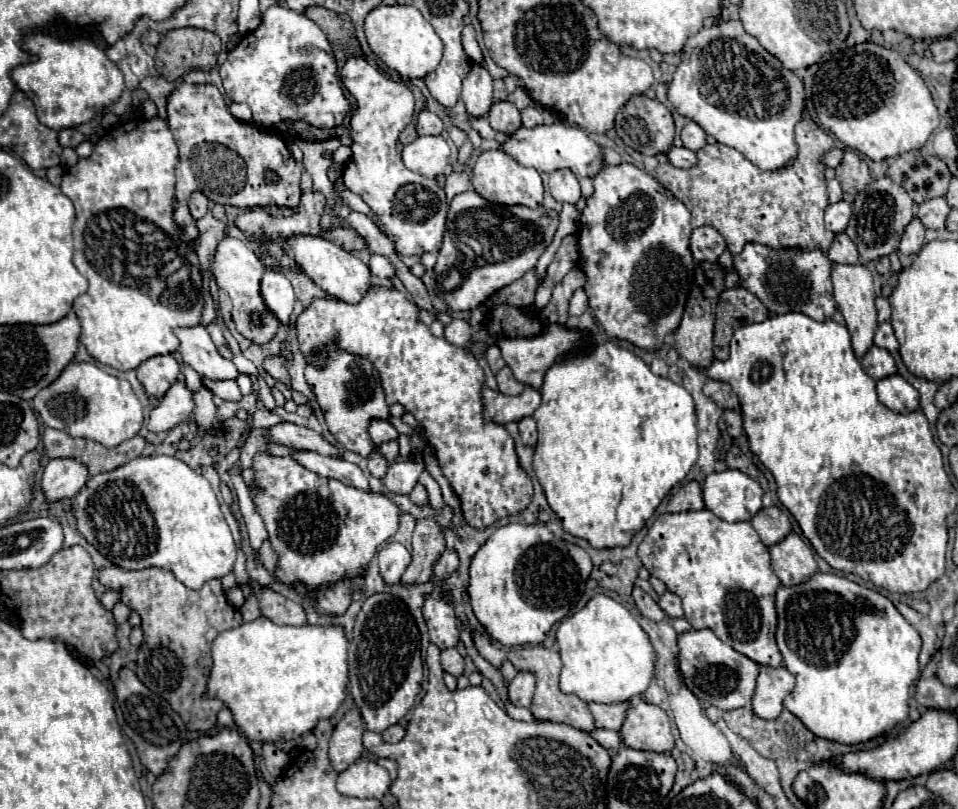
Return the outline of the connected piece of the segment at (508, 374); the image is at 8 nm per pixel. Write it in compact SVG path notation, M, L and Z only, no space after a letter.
M508 367L500 369L500 373L496 375L496 381L498 381L498 391L508 395L508 397L514 397L514 395L520 395L524 391L524 385L516 383L516 379L512 377L512 371Z

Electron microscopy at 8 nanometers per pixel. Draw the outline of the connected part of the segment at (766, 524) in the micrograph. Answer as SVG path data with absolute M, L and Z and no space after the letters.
M764 507L760 509L752 519L752 527L760 535L762 543L766 547L782 541L790 533L790 521L788 515L782 513L778 507Z

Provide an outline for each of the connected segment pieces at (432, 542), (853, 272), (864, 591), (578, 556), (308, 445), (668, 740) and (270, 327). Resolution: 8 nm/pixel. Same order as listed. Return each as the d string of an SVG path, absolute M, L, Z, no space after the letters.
M420 519L412 537L412 563L404 571L402 585L422 585L430 581L432 563L446 549L440 525L434 519Z
M832 265L832 283L834 283L834 299L838 305L838 311L842 313L846 327L852 337L852 347L858 357L862 357L872 347L872 335L876 331L876 309L874 309L874 287L872 287L872 275L868 267L864 265Z
M818 571L798 585L780 585L776 613L776 643L784 657L784 667L796 677L796 687L784 699L784 709L794 713L814 735L856 745L882 735L908 717L910 687L920 671L918 653L922 641L890 599L842 575Z
M508 523L496 529L472 559L470 583L468 583L470 605L474 609L476 619L484 625L484 629L494 641L506 647L528 645L528 643L538 645L546 639L546 633L552 629L554 623L558 623L570 611L574 611L576 601L580 601L584 593L584 585L590 571L592 563L588 559L588 553L574 543L558 539L544 523L532 523L532 525Z
M278 423L270 429L270 443L294 447L294 449L310 449L326 457L342 457L338 447L334 447L330 441L326 441L316 431L296 425L296 423Z
M642 699L634 701L626 711L620 735L622 743L632 749L668 753L674 747L668 715L660 707L644 703Z
M224 237L216 247L212 273L216 277L218 287L224 289L228 293L228 297L232 299L232 305L234 305L232 319L234 319L238 331L254 343L266 343L268 339L272 339L276 333L278 319L264 307L264 301L260 299L258 285L264 275L264 267L260 263L260 259L256 257L256 253L244 241L234 239L234 237Z

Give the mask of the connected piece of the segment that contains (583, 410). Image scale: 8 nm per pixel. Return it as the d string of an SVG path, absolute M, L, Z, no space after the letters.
M606 341L602 345L592 345L588 353L582 353L586 355L588 359L592 359L600 371L594 373L594 377L588 377L588 381L580 381L580 383L588 383L588 385L580 385L580 387L574 387L572 389L572 395L570 395L570 367L554 363L546 377L544 377L544 385L540 389L542 393L542 403L540 407L534 411L534 421L538 425L538 445L534 449L534 473L546 493L546 499L548 499L548 505L552 507L552 511L560 517L562 521L562 527L574 535L574 537L580 537L580 539L586 539L592 547L600 549L600 547L624 547L630 543L630 539L622 539L622 533L636 533L642 529L644 521L652 517L654 509L660 505L660 501L670 493L670 489L680 483L686 473L690 471L690 467L696 463L698 459L698 417L696 417L696 407L694 407L694 401L692 401L692 395L676 385L674 381L666 379L666 377L660 377L660 375L654 375L650 371L650 367L640 359L636 357L632 351L628 349L622 349L618 347L616 343L612 341Z

